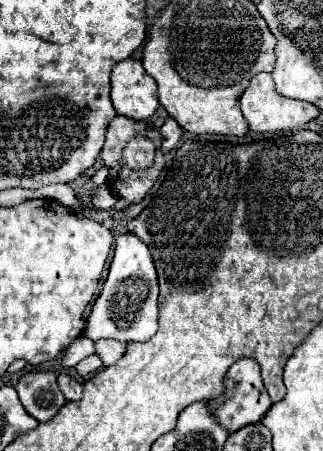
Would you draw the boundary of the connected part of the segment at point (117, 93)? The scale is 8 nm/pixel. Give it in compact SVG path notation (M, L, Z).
M124 59L112 69L111 101L118 115L130 117L134 121L148 119L160 107L158 103L158 85L144 71L142 61Z

